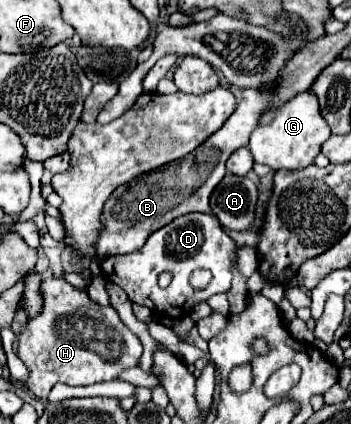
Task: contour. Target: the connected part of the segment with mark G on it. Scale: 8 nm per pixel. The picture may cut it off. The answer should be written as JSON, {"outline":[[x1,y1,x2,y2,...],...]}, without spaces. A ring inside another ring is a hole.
{"outline":[[301,92,277,110,263,114,261,124,255,128,249,140,249,152,255,162,267,164,271,170,301,170,313,164,321,152,321,144,331,136,327,122,319,112,319,102,313,94]]}

